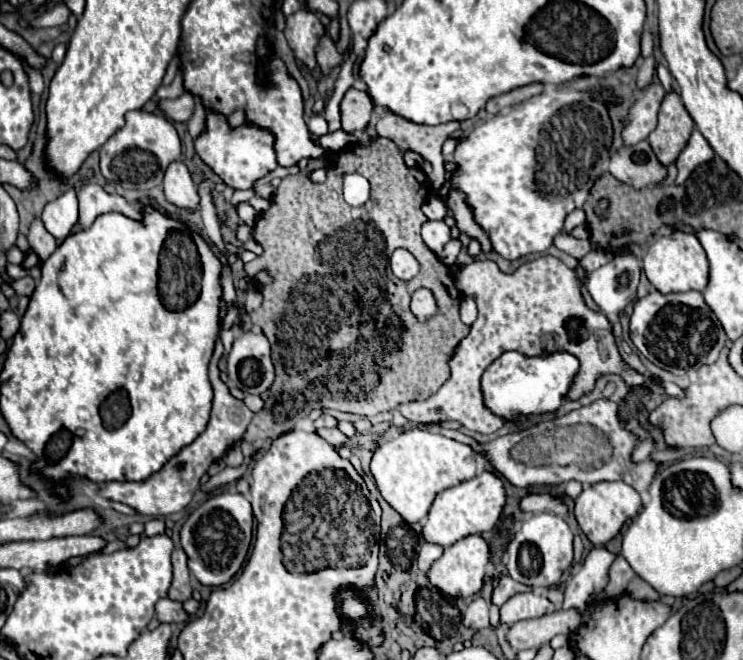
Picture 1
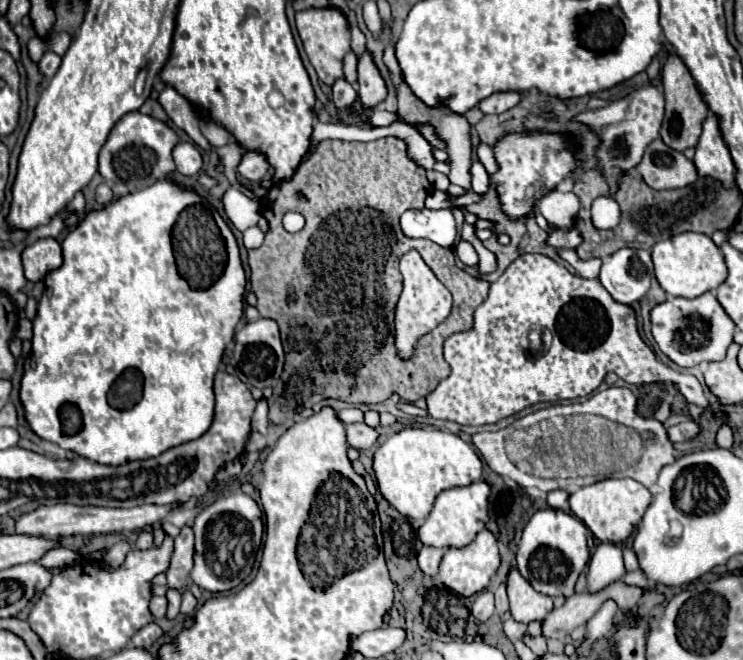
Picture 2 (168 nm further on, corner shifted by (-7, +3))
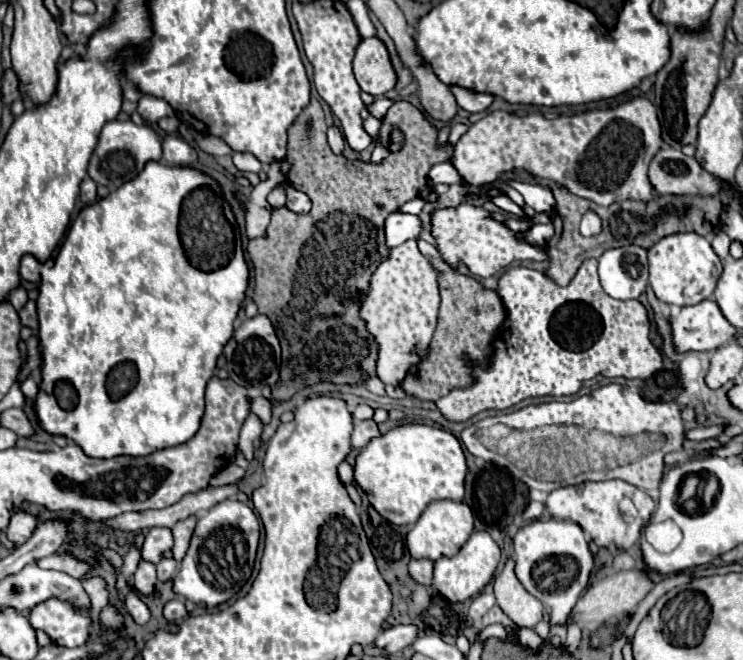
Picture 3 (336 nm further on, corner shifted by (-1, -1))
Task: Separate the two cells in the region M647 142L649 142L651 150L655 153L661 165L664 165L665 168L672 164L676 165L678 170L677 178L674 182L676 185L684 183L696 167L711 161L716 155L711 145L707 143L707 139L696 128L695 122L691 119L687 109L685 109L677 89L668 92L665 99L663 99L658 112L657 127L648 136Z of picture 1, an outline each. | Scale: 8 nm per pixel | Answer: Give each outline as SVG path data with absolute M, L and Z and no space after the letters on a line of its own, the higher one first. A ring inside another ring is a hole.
M677 89L668 92L660 105L657 127L647 139L661 165L666 168L676 162L694 128L695 122L685 109Z
M694 128L684 149L681 150L676 162L674 162L678 170L674 184L681 185L684 183L696 167L711 161L715 155L716 153L711 145L707 143L707 139L701 135L697 128Z

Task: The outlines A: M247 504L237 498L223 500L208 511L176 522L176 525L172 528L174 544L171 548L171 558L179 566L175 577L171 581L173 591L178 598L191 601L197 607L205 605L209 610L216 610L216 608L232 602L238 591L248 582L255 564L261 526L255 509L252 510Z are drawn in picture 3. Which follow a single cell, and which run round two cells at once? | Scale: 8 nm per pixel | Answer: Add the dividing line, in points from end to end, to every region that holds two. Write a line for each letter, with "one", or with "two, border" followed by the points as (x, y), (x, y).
A: two, border (196, 516), (195, 526), (187, 550), (179, 565)

